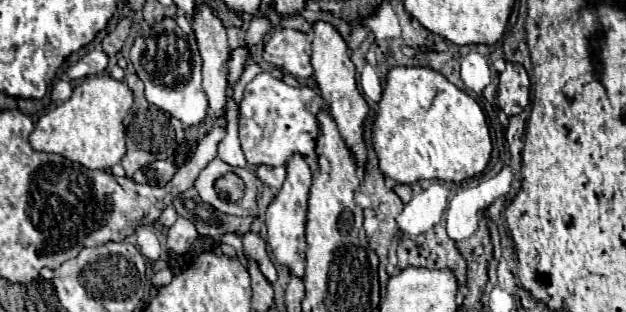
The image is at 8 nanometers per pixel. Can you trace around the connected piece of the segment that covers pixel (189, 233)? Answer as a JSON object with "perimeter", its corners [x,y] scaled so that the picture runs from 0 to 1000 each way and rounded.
{"perimeter":[[[284,699],[278,712],[278,724],[268,737],[265,808],[281,814],[281,821],[294,821],[300,808],[300,795],[307,788],[307,776],[313,769],[313,756],[316,756],[316,744],[313,744],[310,718],[297,699]]]}

